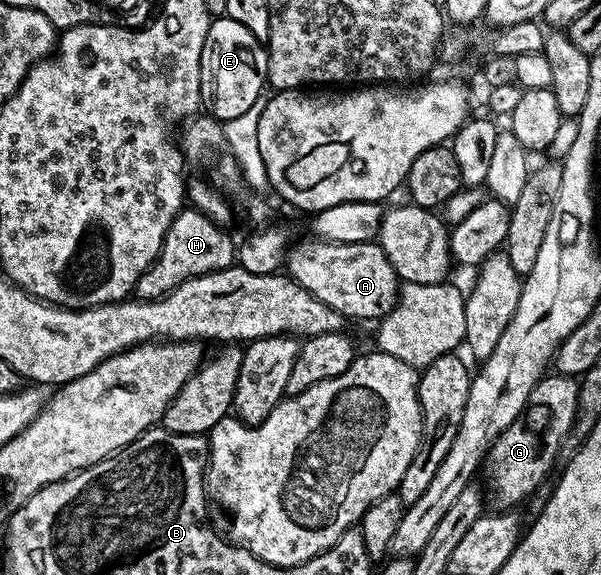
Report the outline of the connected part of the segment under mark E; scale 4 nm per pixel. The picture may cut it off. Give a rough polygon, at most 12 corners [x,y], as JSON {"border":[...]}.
{"border":[[227,16],[209,21],[201,107],[229,122],[261,101],[268,52]]}

